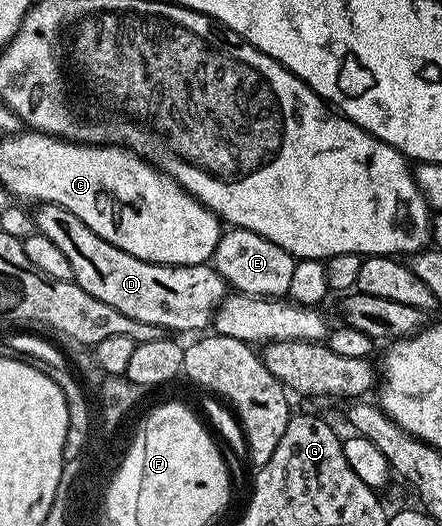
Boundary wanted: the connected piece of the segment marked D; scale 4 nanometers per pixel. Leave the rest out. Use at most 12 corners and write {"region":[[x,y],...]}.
{"region":[[37,206],[36,230],[72,279],[168,333],[211,324],[226,280],[208,263],[147,263],[70,209]]}

